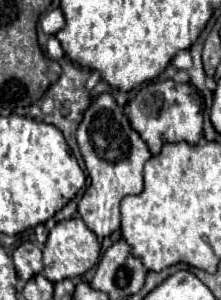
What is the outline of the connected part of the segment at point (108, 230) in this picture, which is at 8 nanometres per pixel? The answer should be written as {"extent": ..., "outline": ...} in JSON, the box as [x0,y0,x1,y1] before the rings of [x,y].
{"extent":[77,95,151,237],"outline":[[[99,95],[77,129],[77,143],[91,177],[91,185],[79,201],[79,215],[87,227],[99,237],[107,237],[119,229],[119,203],[127,195],[143,191],[143,165],[151,159],[147,143],[135,133],[111,95]]]}

